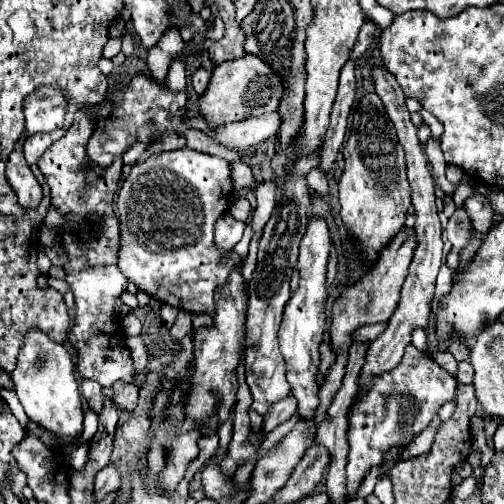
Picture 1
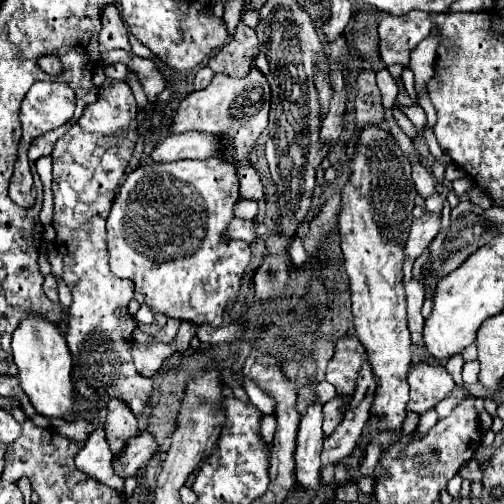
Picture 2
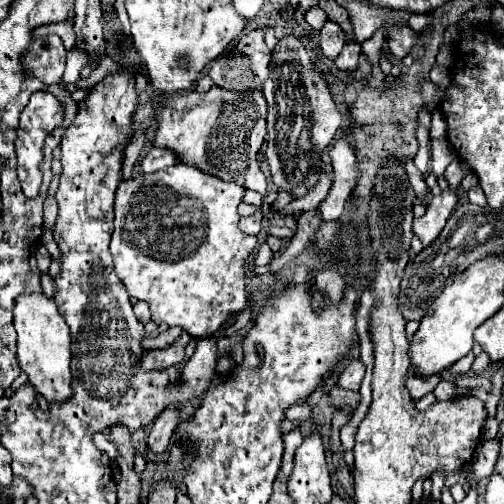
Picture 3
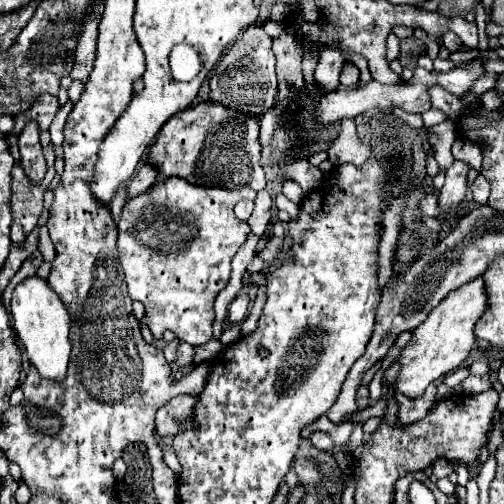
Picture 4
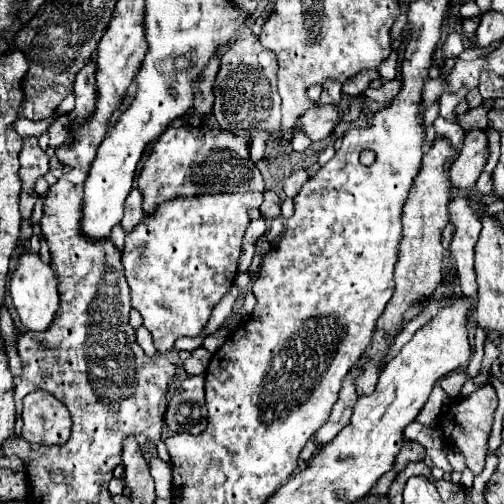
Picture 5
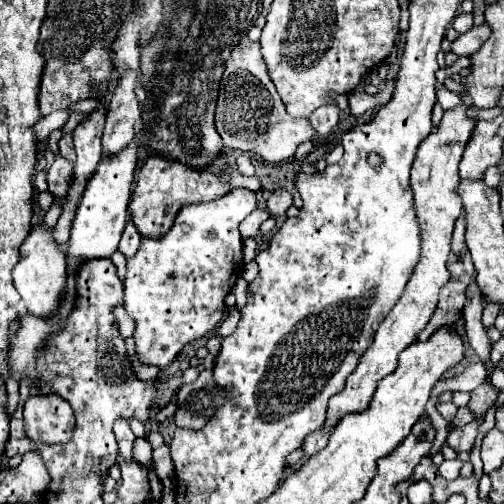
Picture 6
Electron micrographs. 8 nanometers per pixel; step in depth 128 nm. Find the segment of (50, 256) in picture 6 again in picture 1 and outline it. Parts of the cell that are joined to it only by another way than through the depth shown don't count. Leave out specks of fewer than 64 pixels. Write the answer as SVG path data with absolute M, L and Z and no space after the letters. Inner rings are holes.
M32 330L24 340L24 348L18 354L18 364L10 374L14 392L26 412L26 416L40 428L56 434L58 438L76 438L82 432L84 412L78 382L72 372L72 358L68 350L52 342L44 332Z

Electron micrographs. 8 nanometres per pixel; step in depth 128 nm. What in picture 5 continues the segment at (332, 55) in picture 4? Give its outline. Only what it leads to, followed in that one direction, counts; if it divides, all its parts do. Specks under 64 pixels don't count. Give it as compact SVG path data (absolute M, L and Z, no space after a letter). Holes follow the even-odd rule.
M326 80L322 86L324 86L324 90L322 90L318 104L340 104L342 84L336 84L336 80Z

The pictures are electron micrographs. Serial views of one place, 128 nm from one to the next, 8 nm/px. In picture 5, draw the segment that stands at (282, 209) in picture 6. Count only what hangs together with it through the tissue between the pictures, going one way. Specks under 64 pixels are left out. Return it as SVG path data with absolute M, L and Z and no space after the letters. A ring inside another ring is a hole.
M264 192L264 202L260 206L260 214L264 220L274 220L280 216L280 198L274 192Z

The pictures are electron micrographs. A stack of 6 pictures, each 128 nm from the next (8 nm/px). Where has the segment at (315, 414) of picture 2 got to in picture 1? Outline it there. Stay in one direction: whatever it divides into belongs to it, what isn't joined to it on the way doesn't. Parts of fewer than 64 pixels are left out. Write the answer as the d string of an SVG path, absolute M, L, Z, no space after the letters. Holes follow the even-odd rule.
M312 216L308 222L308 230L300 244L300 258L298 258L298 272L300 272L300 288L288 300L284 310L284 320L278 332L280 352L286 360L286 376L288 384L292 386L292 394L298 400L298 412L302 418L310 418L318 406L318 346L322 342L326 330L326 316L324 316L324 302L326 302L326 262L330 252L330 230L324 218Z

